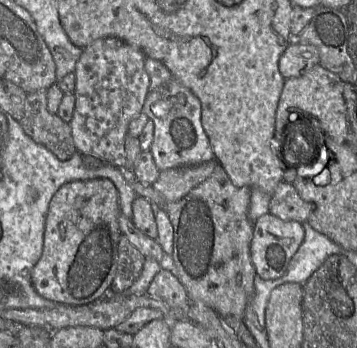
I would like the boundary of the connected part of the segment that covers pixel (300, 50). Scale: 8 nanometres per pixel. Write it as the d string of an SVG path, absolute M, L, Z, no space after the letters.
M292 40L279 59L278 67L284 79L296 78L319 64L320 55L314 45Z

